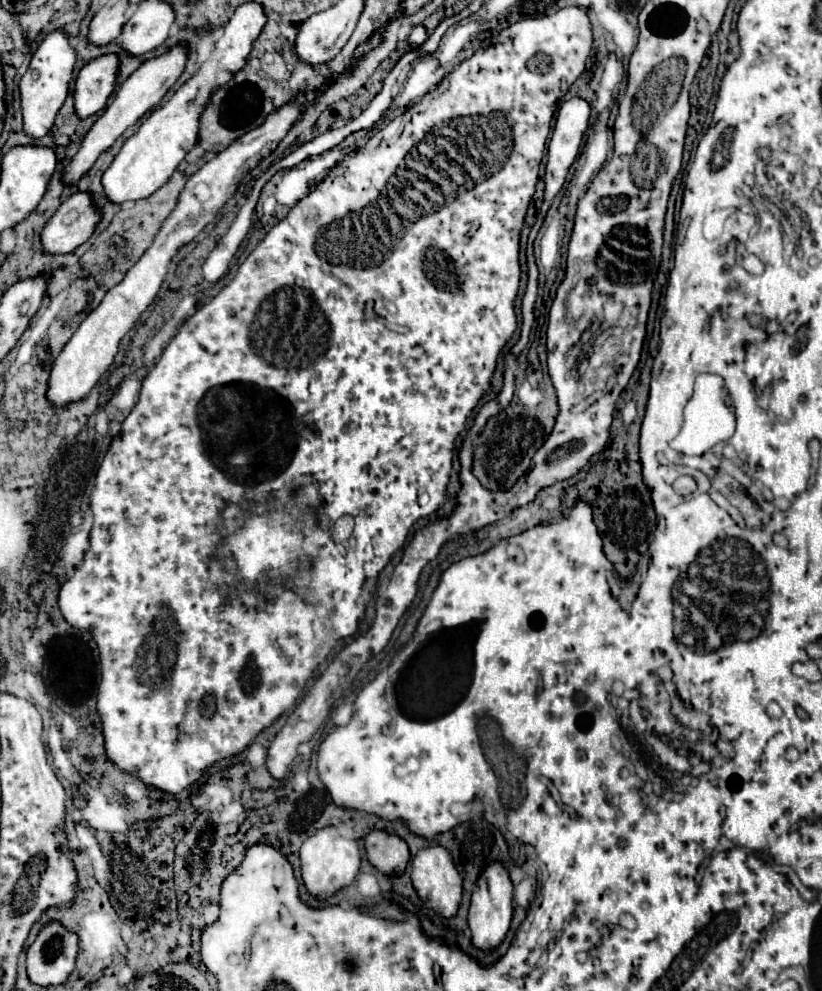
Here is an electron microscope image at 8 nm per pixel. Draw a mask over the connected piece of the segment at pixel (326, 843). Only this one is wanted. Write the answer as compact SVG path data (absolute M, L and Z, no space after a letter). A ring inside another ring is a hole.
M336 827L318 829L312 837L308 837L300 847L300 871L306 891L318 901L330 899L336 891L348 887L360 869L360 851L356 841L344 839Z

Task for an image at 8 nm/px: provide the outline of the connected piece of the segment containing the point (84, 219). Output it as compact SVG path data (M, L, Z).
M74 193L60 205L52 219L44 225L40 239L46 255L72 253L96 229L100 217L94 211L90 193Z

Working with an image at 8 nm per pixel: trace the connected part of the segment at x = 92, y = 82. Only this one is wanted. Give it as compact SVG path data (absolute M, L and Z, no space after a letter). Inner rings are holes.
M102 55L80 69L74 87L74 111L80 119L104 109L116 85L118 65L116 55Z

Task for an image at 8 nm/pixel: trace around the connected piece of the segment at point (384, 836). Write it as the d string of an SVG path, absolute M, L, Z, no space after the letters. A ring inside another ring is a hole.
M372 831L366 837L366 857L380 873L388 877L400 877L410 859L408 845L386 831Z

